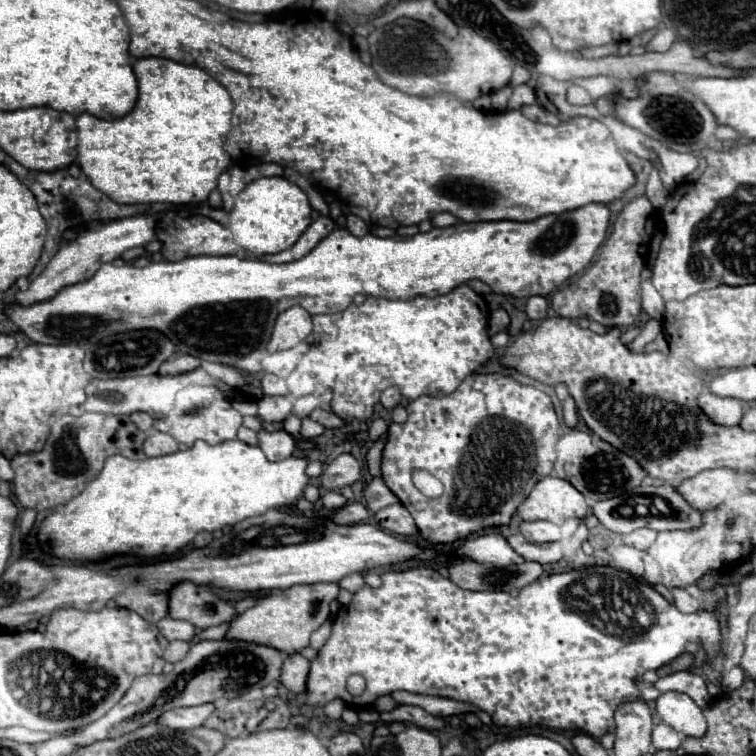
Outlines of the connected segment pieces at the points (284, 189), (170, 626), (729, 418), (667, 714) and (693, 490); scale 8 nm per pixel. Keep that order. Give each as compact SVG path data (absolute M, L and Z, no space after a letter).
M282 176L274 178L258 178L246 184L246 188L236 196L234 208L230 212L230 224L228 230L234 236L234 242L256 254L276 254L282 252L302 236L302 232L312 222L312 208L306 198L306 194L292 182L288 182Z
M170 616L162 618L158 624L158 630L168 638L168 640L192 640L196 634L196 628L186 622L186 620L174 620Z
M702 392L698 400L700 408L712 422L720 426L736 426L744 414L744 402L738 398L722 398L712 392Z
M664 692L656 698L656 712L664 724L682 732L684 736L704 736L706 720L696 702L682 692Z
M704 470L702 474L682 482L678 492L690 502L690 506L698 510L714 510L726 500L730 488L734 488L734 478L736 472L732 470Z

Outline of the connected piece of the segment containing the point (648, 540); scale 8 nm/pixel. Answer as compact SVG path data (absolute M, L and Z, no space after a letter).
M638 528L638 530L630 532L630 534L624 534L622 540L624 540L624 544L634 546L634 548L638 548L638 550L648 550L650 544L654 542L656 534L658 534L656 530L650 530L650 528Z

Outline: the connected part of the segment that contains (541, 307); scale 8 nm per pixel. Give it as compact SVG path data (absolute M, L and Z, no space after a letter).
M530 296L526 302L526 314L530 320L544 320L546 318L546 298L544 296Z

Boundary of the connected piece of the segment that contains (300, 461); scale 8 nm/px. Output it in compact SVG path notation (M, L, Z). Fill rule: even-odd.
M196 440L194 446L186 450L144 460L130 460L120 454L110 456L106 458L98 478L94 478L82 494L72 498L68 504L46 510L47 516L50 516L42 522L38 540L54 556L76 560L100 560L112 554L138 554L146 558L168 556L190 544L198 532L214 532L224 526L234 526L244 518L264 514L272 508L294 504L310 480L306 464L308 460L304 456L270 462L260 446L252 446L242 440L226 440L214 446L204 440ZM48 540L54 540L52 548L46 546Z

